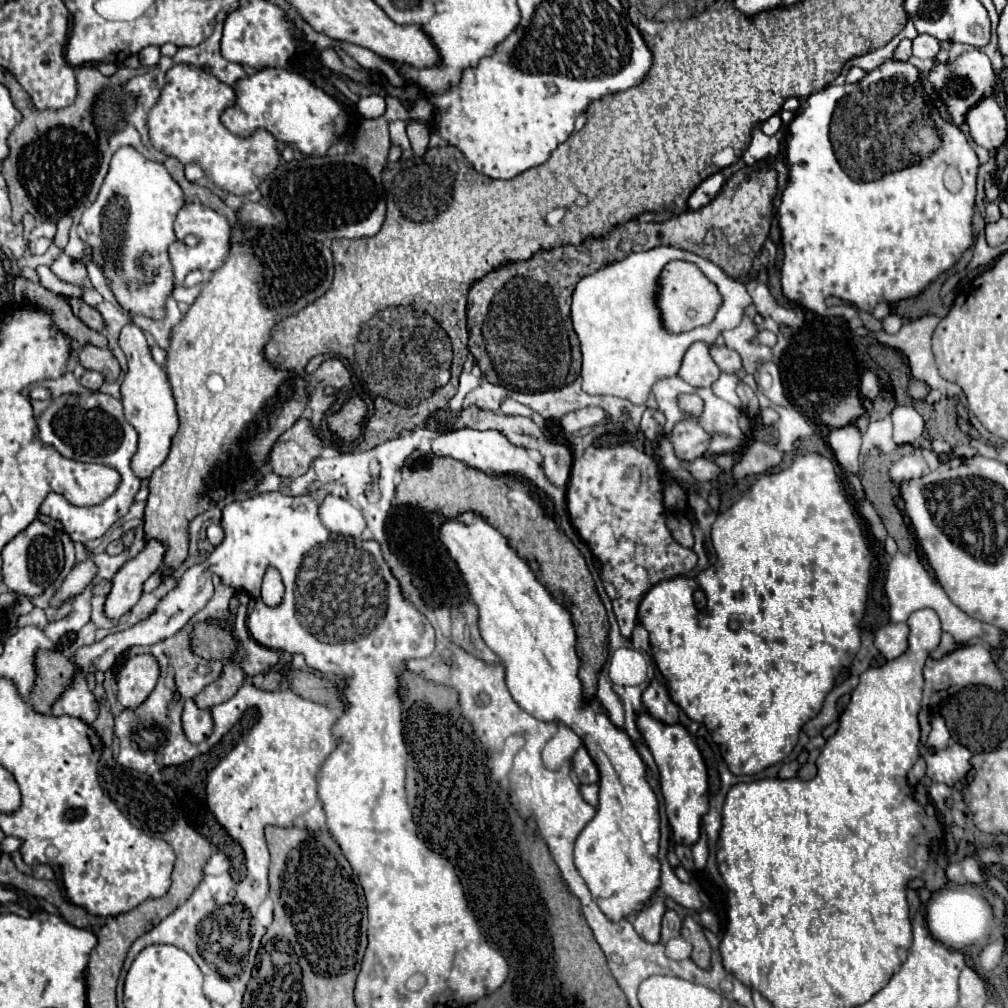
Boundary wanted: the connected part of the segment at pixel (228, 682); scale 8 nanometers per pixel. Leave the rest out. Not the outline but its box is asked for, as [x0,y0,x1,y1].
[194,660,244,708]

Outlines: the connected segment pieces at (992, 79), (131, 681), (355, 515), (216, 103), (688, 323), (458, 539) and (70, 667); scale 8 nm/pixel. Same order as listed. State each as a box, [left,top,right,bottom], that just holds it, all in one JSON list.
[[930,50,996,124],[118,654,160,710],[320,496,366,538],[148,62,280,194],[656,260,722,334],[440,510,660,920],[28,650,78,714]]

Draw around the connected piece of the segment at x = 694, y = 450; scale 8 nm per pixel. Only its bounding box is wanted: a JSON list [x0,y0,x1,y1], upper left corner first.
[670,420,710,460]

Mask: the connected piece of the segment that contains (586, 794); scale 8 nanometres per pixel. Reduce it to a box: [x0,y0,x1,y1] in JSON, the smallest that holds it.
[580,784,598,808]

